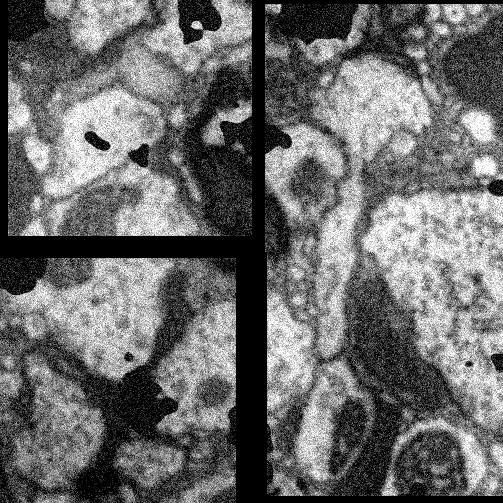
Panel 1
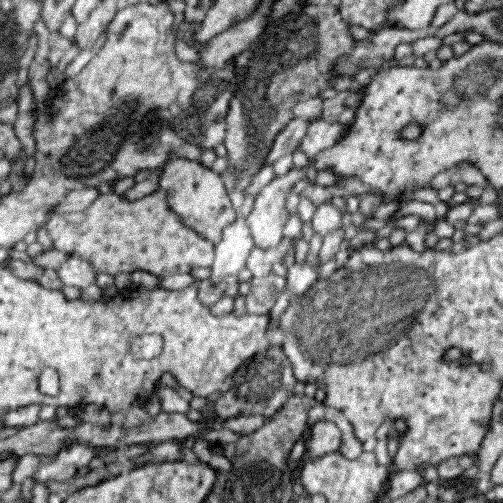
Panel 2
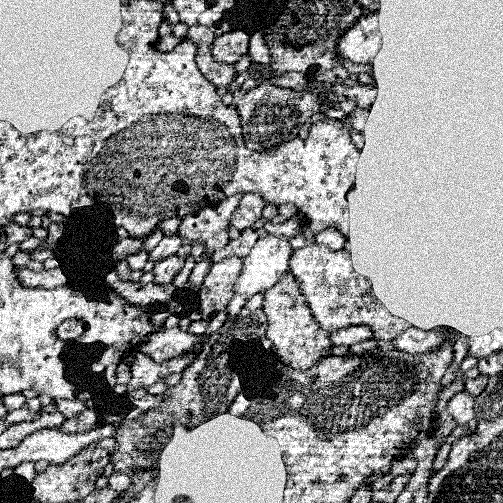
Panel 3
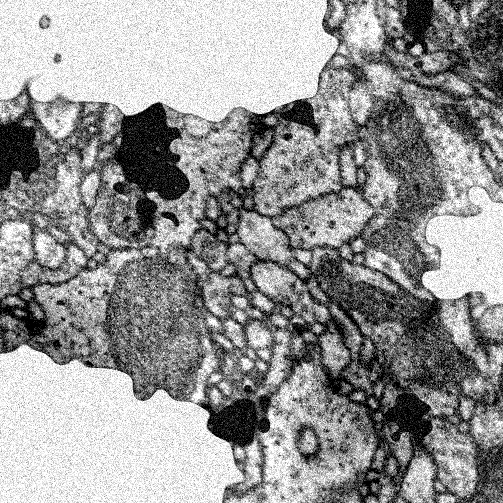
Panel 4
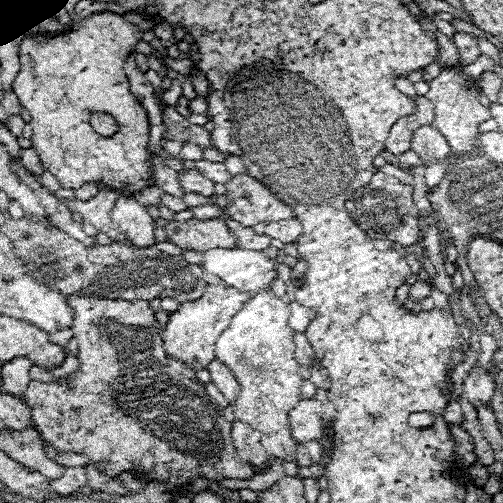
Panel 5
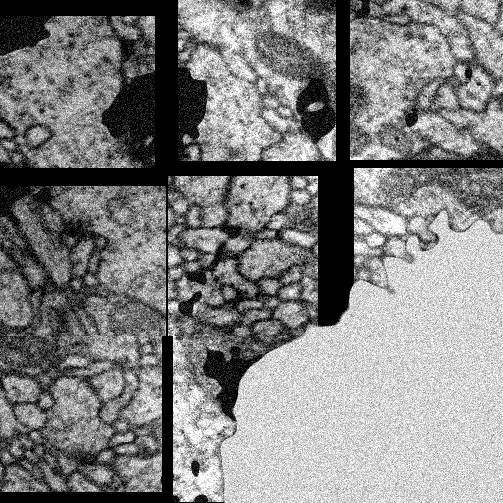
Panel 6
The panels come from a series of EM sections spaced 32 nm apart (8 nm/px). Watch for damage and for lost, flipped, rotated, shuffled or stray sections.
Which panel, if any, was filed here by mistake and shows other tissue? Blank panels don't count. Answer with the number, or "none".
1

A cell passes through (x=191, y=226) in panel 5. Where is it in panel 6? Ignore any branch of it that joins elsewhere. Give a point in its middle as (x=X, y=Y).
(x=271, y=258)

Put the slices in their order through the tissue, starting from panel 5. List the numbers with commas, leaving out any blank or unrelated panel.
5, 3, 4, 2, 6

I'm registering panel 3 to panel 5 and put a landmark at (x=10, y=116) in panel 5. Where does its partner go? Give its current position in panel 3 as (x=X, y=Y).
(x=23, y=408)

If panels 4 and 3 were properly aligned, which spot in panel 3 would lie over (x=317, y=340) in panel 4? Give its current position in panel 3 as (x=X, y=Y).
(x=172, y=327)

